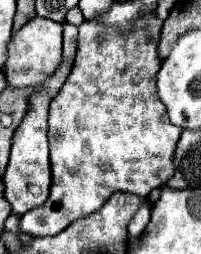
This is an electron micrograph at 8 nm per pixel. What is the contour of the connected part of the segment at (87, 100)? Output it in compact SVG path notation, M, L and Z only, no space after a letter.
M141 16L127 32L87 20L79 26L79 46L73 70L63 88L51 102L48 116L48 141L51 148L53 184L49 200L23 214L19 228L29 236L53 236L71 222L97 212L113 192L131 192L147 198L151 190L161 188L173 176L173 152L181 128L169 122L165 104L157 96L155 76L161 68L157 44L163 22L153 16Z

